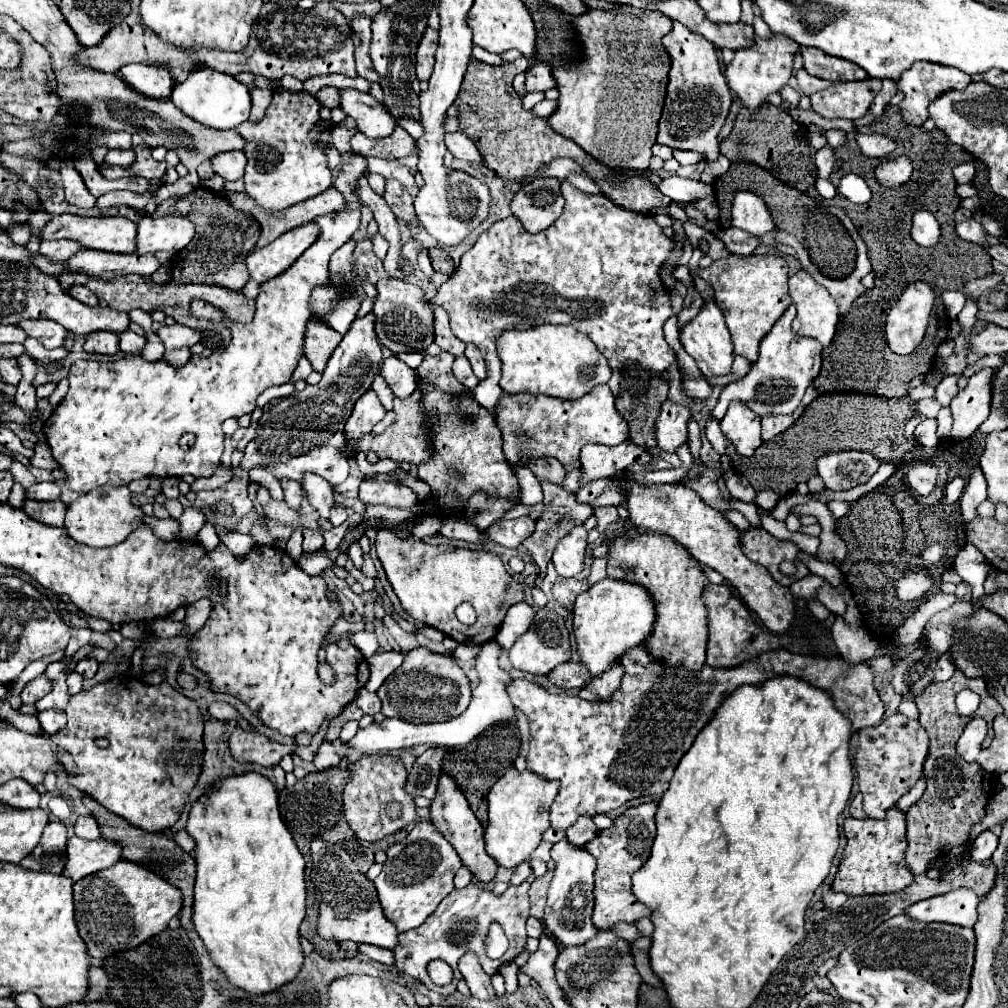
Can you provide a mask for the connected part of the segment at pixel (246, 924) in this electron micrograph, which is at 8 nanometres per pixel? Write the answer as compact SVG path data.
M255 772L217 780L205 796L193 802L187 834L197 842L193 926L211 962L227 974L229 984L245 992L267 994L291 982L303 966L299 926L305 918L305 858L279 816L273 782Z

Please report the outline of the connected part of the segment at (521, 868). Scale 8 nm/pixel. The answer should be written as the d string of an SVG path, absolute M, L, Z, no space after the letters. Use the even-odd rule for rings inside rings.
M523 862L523 864L519 864L515 870L513 870L513 876L511 876L511 884L521 884L523 880L527 880L527 876L531 874L531 866L529 866L529 862Z

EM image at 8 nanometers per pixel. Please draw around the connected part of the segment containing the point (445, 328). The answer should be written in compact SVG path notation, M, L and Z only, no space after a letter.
M431 306L431 308L435 310L435 344L441 350L451 352L453 356L461 356L465 352L465 344L451 332L447 314L439 306Z

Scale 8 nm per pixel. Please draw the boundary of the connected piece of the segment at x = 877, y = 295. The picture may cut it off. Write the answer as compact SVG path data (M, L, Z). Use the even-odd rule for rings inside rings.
M887 106L883 110L883 116L879 120L875 120L875 124L869 124L869 126L863 126L863 128L857 128L855 132L849 132L846 136L846 142L843 146L835 148L835 156L837 156L837 164L839 166L839 176L845 176L849 172L853 174L859 174L861 178L865 176L865 182L869 184L869 188L873 190L873 198L867 202L867 204L843 204L843 196L837 194L829 204L837 204L839 208L843 208L847 212L847 216L853 220L853 224L857 226L861 238L865 240L867 248L869 248L869 258L871 258L871 264L873 264L873 274L875 274L875 286L871 290L867 290L865 294L861 294L853 306L853 310L849 310L847 314L843 314L843 330L837 330L835 334L835 344L833 344L833 360L839 360L839 362L823 362L821 366L821 374L813 380L813 388L819 392L819 394L831 394L831 392L865 392L865 394L875 394L875 396L885 396L885 398L901 398L905 396L909 390L909 382L919 376L919 374L927 374L933 364L927 362L927 358L917 358L917 356L895 356L889 346L887 346L887 340L885 340L885 316L887 316L887 310L899 300L899 296L903 294L905 286L909 282L915 282L915 280L923 280L927 284L931 284L933 288L939 288L941 292L945 290L963 290L963 286L973 280L973 278L985 278L993 272L993 266L991 266L991 258L987 256L987 250L985 248L979 248L975 244L967 244L963 238L959 238L955 234L955 208L959 206L959 196L955 194L955 178L953 178L953 168L961 162L971 162L973 156L967 154L965 150L961 150L959 146L951 144L945 134L941 130L925 130L925 128L919 128L919 126L911 126L911 124L905 124L901 114L899 114L899 108L897 106ZM857 132L879 132L879 134L885 134L887 138L891 138L897 148L895 148L895 154L905 154L911 158L913 162L913 176L907 184L903 184L901 188L883 188L881 184L871 184L867 182L866 174L866 162L864 157L869 157L862 154L857 142L855 135ZM917 210L929 210L939 226L941 226L941 238L939 238L939 244L933 246L933 248L923 248L919 244L915 244L911 238L909 238L909 232L911 232L911 220L913 220L913 212Z

